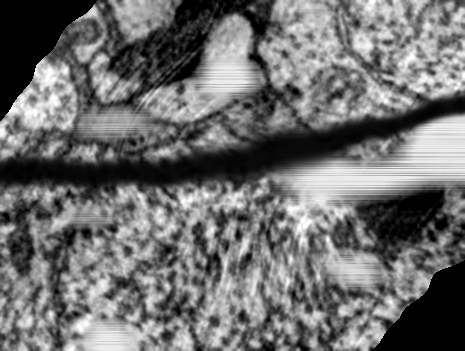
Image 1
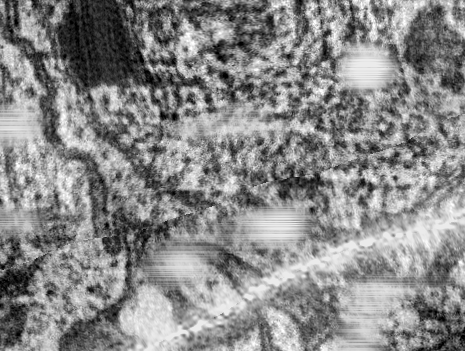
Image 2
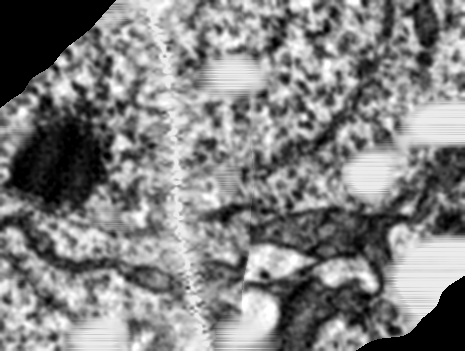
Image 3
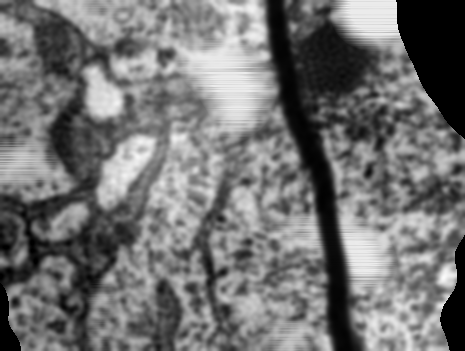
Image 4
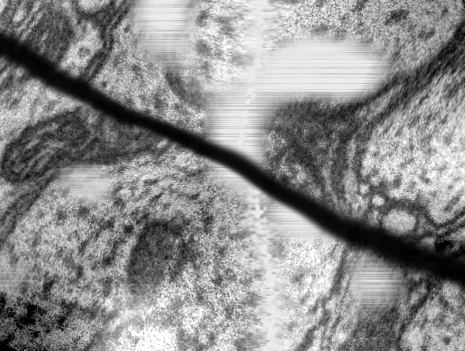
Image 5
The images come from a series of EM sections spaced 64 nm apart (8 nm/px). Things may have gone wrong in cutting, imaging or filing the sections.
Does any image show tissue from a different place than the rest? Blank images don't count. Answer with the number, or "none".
5

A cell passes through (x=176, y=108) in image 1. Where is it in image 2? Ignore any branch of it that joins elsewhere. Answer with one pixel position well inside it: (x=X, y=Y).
(x=199, y=282)

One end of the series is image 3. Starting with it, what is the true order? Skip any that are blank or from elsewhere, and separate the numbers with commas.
3, 1, 2, 4

